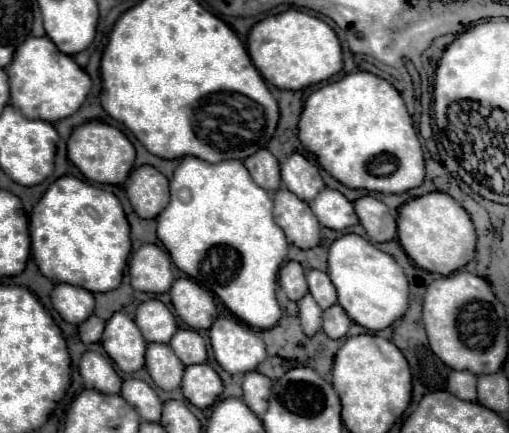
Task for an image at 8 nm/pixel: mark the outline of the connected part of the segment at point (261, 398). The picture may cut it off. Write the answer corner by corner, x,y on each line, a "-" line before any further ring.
250,371
244,375
244,383
242,383
242,391
244,391
244,401
246,405
260,417
264,413
264,409
268,407
268,395
270,395
270,387
272,381
258,373
258,371

